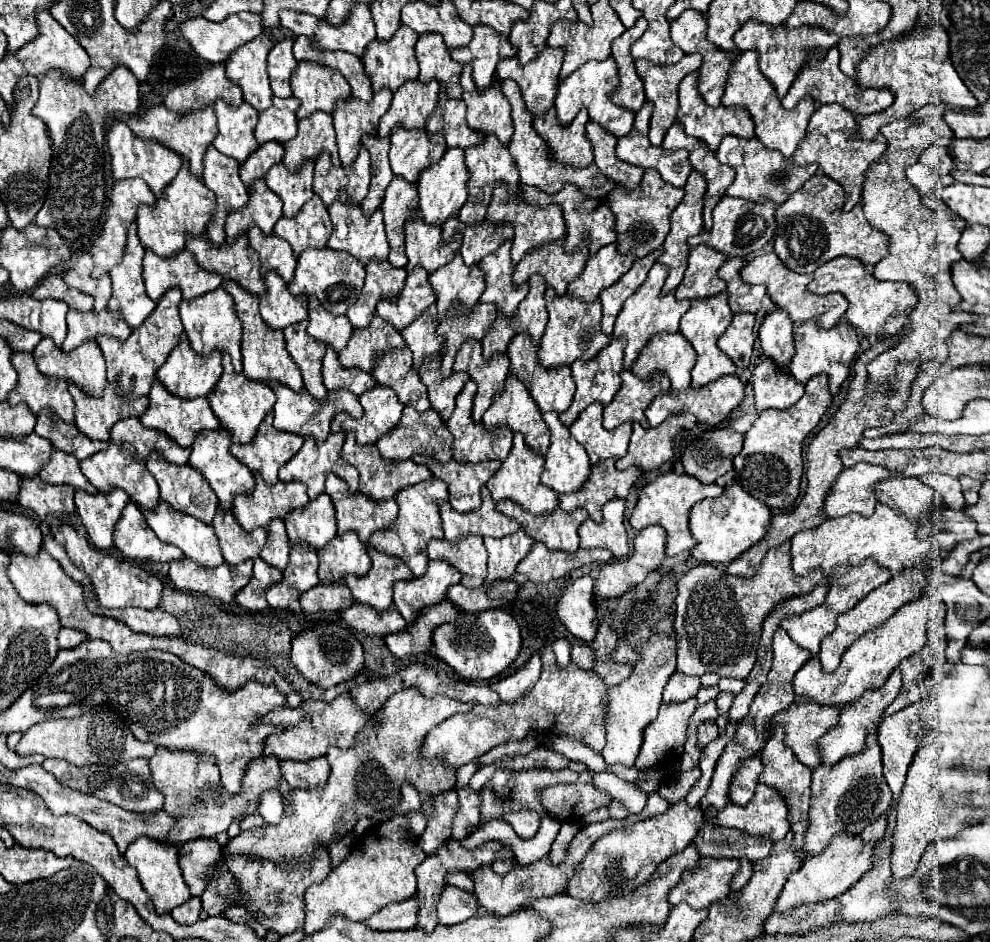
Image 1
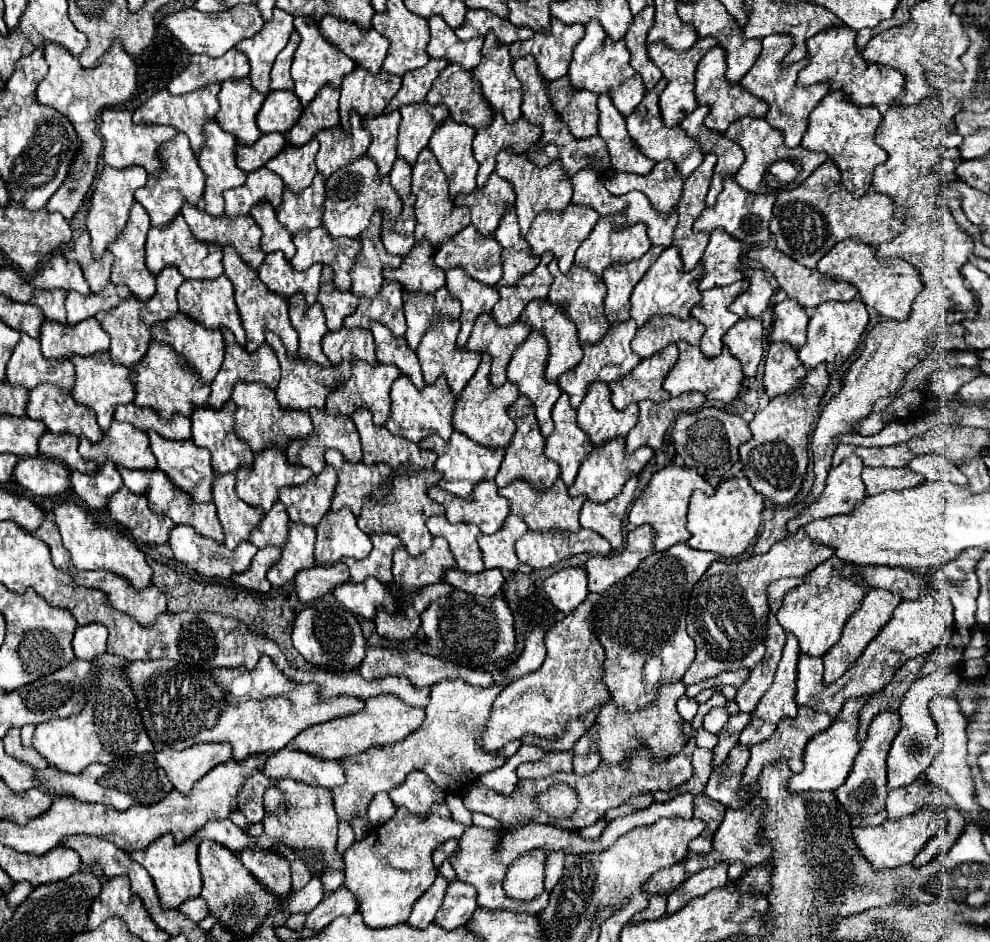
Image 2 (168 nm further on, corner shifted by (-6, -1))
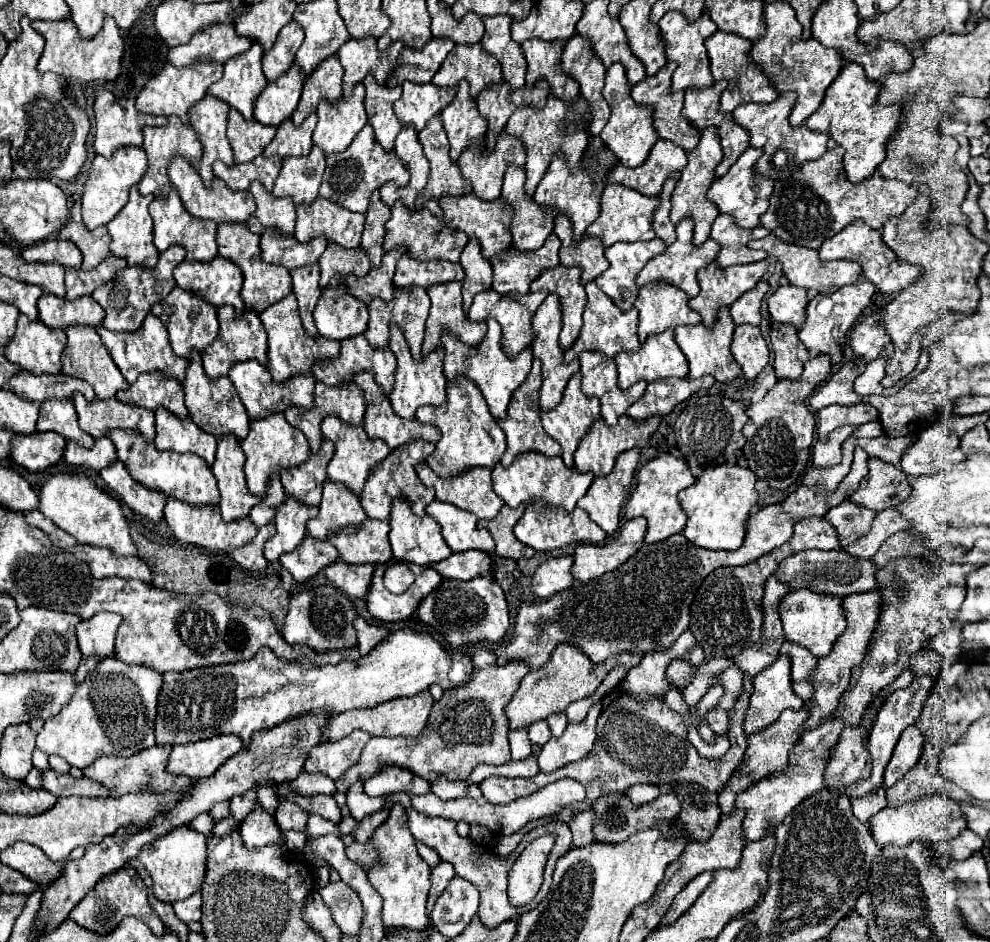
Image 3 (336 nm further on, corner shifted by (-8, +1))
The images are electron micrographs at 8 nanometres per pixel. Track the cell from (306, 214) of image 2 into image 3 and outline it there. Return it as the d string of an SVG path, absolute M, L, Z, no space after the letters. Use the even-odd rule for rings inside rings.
M318 146L306 158L282 160L282 172L274 182L276 198L292 198L294 206L312 204L318 198L318 188L326 168L326 158Z

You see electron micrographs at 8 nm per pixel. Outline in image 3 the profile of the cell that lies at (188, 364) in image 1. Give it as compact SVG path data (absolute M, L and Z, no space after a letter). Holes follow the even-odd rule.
M174 288L170 292L170 296L158 304L154 304L152 314L158 316L162 320L162 324L166 326L168 334L170 334L170 344L172 350L182 356L182 358L190 358L194 352L204 354L206 348L218 338L218 318L216 318L216 308L206 304L202 298L194 296L192 292L186 292L182 288Z

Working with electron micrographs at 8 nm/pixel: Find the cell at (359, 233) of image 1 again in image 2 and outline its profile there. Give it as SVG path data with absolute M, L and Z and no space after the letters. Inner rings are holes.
M364 156L358 158L358 162L350 162L348 166L332 172L332 176L326 180L326 200L324 200L324 214L322 214L322 224L328 228L332 238L340 236L350 236L350 238L360 238L360 234L368 228L370 216L380 210L388 212L390 220L400 214L402 202L396 190L390 184L390 178L378 178L378 166L372 162L372 158Z

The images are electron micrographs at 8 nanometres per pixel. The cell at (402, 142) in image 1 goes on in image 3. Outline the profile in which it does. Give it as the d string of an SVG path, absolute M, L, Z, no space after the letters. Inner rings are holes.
M410 82L402 84L402 90L404 90L402 98L394 104L394 112L402 122L402 126L412 126L416 132L422 132L428 126L428 122L434 116L438 116L446 108L446 104L454 100L456 94L456 88L450 90L450 88L438 88L434 84L410 84Z

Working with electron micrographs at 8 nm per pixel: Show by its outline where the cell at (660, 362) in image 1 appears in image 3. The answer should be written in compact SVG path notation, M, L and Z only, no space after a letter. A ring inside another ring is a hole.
M654 284L654 288L642 288L634 306L640 312L640 344L644 344L646 338L654 332L702 322L698 312L688 306L688 296L670 284Z

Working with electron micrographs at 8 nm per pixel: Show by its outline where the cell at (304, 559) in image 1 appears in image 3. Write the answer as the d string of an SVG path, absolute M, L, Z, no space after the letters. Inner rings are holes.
M284 500L284 504L278 508L278 514L274 518L276 534L266 542L264 558L268 562L278 562L278 558L286 552L296 550L298 544L302 544L306 536L306 524L310 518L316 518L316 508L302 508L296 500Z

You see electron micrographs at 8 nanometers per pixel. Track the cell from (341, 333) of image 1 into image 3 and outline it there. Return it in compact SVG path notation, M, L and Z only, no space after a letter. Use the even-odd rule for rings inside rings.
M328 244L328 248L320 256L320 272L320 286L326 288L330 286L332 276L366 276L366 272L370 272L370 262L360 248L350 252L346 248L338 248L338 244Z

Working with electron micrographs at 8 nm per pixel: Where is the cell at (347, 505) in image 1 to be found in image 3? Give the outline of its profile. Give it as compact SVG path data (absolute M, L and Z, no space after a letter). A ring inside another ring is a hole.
M328 416L322 422L322 434L324 434L324 440L334 442L334 446L336 446L334 458L328 464L328 480L336 482L336 484L344 484L350 492L360 496L362 488L364 488L364 484L366 484L366 480L368 480L370 472L372 472L372 468L378 462L388 458L390 448L386 448L386 444L382 444L382 440L370 440L366 436L364 428L352 428L348 424L342 424L336 416Z

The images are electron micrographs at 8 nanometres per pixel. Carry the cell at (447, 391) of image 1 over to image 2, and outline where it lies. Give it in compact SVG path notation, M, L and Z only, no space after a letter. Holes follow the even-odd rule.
M436 318L436 322L432 322L432 330L428 330L428 334L424 334L420 346L416 348L426 384L434 384L438 380L438 376L446 376L448 386L452 388L454 394L460 394L460 390L468 384L468 380L474 376L474 372L480 364L480 352L468 352L466 348L460 348L456 344L458 330L460 330L458 320Z

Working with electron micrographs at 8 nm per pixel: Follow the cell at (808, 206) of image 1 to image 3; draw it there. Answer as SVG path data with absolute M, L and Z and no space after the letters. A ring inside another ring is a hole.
M834 146L822 158L806 162L792 180L776 182L770 208L762 216L762 226L788 244L818 250L824 240L832 238L854 220L864 220L872 230L880 230L892 216L900 216L916 196L916 188L898 180L886 180L880 174L860 184L848 182L842 168L842 148Z

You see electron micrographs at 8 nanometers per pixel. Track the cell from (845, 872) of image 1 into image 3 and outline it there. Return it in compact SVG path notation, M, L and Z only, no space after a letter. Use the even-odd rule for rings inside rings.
M946 792L926 796L924 800L906 802L906 806L898 806L898 808L886 806L876 816L872 816L868 824L870 824L872 838L880 848L890 846L890 844L906 846L906 844L912 844L912 842L952 840L966 828L966 820L964 820L964 816L960 812L960 806Z

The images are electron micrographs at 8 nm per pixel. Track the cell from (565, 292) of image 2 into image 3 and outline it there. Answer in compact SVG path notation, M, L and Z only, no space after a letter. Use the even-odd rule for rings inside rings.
M558 216L558 220L554 222L554 234L562 242L560 264L564 268L580 268L582 284L596 280L608 268L608 260L604 258L604 248L602 244L598 244L598 240L582 236L582 240L574 244L570 232L570 220L566 220L566 216Z

